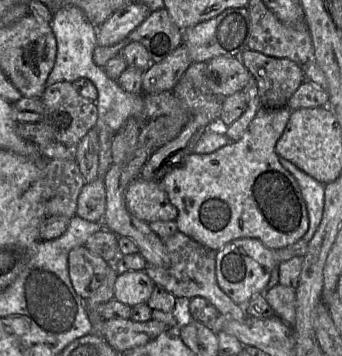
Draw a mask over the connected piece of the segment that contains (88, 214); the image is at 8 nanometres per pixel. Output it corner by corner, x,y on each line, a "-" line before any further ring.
102,179
85,183
78,197
76,214
92,222
101,222
106,208
106,191

